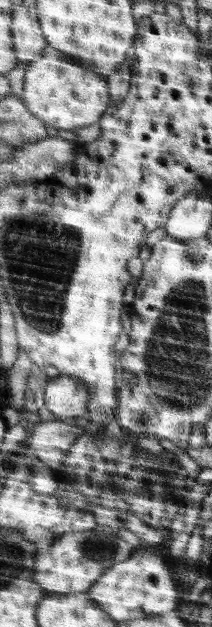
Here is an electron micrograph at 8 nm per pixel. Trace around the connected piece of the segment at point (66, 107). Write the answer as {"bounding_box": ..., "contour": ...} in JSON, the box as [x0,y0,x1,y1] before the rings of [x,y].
{"bounding_box":[22,45,112,131],"contour":[[[50,45],[42,58],[33,63],[26,71],[22,97],[40,120],[56,129],[70,131],[102,121],[112,106],[111,85],[106,74],[84,67],[78,59]]]}

